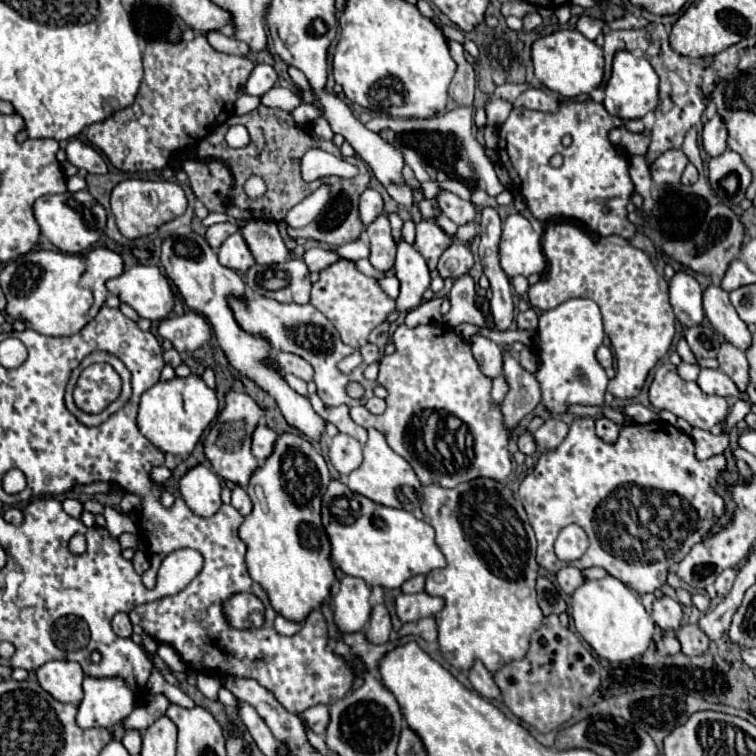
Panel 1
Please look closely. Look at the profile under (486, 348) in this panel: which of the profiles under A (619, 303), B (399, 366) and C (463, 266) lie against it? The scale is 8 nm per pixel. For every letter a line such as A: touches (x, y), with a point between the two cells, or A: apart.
A: apart
B: touches (477, 362)
C: apart

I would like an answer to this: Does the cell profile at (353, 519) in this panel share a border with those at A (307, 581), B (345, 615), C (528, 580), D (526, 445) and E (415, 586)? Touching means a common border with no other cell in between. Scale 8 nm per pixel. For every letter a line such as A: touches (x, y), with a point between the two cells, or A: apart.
A: touches (323, 525)
B: touches (359, 578)
C: touches (437, 546)
D: apart
E: touches (411, 577)

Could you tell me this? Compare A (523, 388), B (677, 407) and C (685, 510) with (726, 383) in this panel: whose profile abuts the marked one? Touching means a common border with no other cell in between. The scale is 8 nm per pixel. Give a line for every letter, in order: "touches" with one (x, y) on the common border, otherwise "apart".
A: apart
B: touches (707, 393)
C: apart

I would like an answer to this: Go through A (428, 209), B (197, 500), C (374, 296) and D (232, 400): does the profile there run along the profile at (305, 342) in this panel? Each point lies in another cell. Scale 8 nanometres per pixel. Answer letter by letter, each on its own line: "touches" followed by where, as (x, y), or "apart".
A: apart
B: apart
C: touches (333, 325)
D: apart

